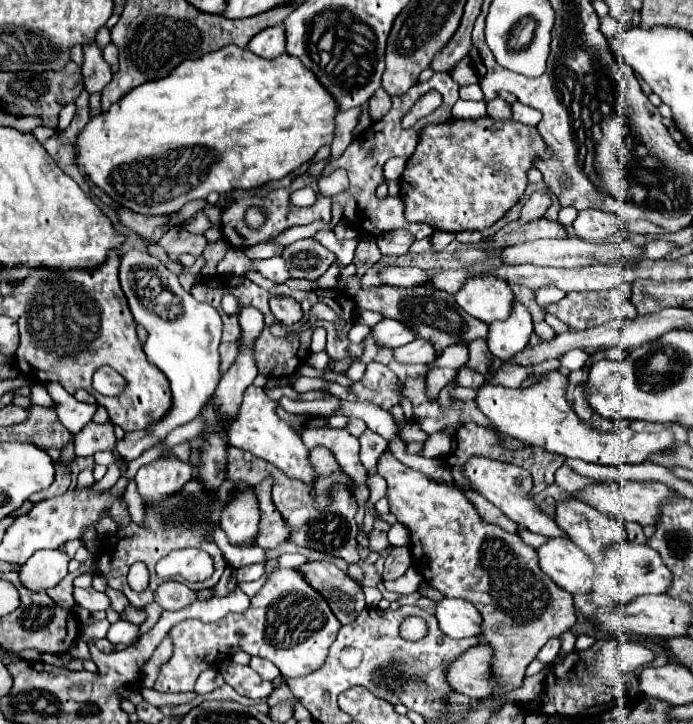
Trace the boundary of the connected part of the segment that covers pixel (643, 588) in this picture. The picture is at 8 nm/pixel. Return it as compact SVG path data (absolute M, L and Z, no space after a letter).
M635 541L611 545L603 553L603 565L597 569L597 577L593 583L595 593L605 593L615 605L629 605L635 597L647 593L667 593L671 587L673 573L663 565L659 553L649 545L639 545Z

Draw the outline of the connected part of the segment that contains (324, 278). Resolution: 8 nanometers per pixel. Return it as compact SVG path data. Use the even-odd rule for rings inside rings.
M337 263L331 267L331 269L327 269L327 273L323 273L319 279L317 279L317 285L321 287L321 289L335 289L335 281L339 279L339 267L337 267Z

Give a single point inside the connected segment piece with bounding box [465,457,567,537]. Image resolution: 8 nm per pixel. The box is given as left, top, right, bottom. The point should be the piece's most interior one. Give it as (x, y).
(508, 487)

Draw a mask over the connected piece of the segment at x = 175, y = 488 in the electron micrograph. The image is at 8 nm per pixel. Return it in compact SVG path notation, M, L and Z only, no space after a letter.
M159 457L157 461L141 467L135 475L137 491L147 505L159 505L171 495L179 493L193 477L193 467L177 457Z

